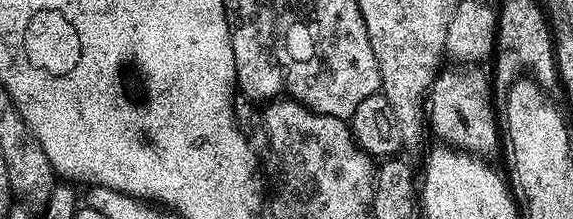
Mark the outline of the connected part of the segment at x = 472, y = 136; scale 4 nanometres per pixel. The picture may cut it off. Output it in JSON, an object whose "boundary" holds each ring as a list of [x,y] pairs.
{"boundary":[[[446,68],[434,77],[428,91],[428,120],[435,134],[447,145],[462,150],[478,150],[481,144],[500,140],[500,120],[494,117],[494,96],[490,93],[492,80],[478,68]]]}

